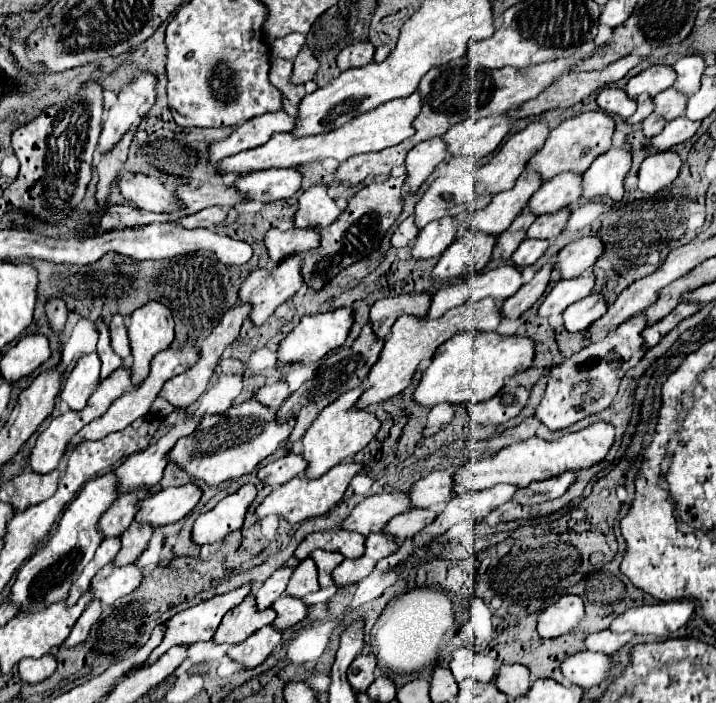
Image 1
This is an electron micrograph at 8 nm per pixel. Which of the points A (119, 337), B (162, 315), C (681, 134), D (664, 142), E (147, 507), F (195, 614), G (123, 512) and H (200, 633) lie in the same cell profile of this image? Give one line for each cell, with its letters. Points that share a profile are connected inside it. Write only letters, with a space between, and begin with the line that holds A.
A
B
C D
E
F H
G

